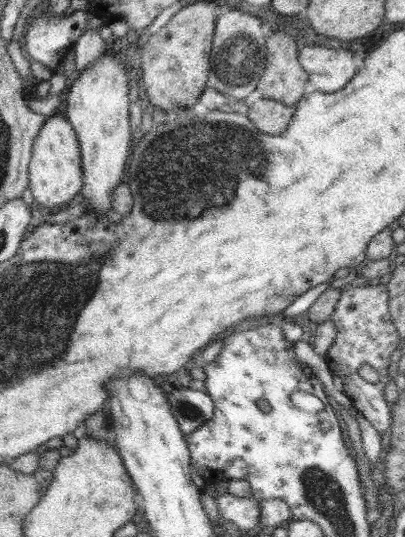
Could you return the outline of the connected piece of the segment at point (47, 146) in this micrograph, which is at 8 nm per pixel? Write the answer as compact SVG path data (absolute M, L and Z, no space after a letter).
M61 115L46 117L34 138L32 157L28 164L28 188L40 206L55 211L80 195L84 183L81 161L79 141L72 124Z

